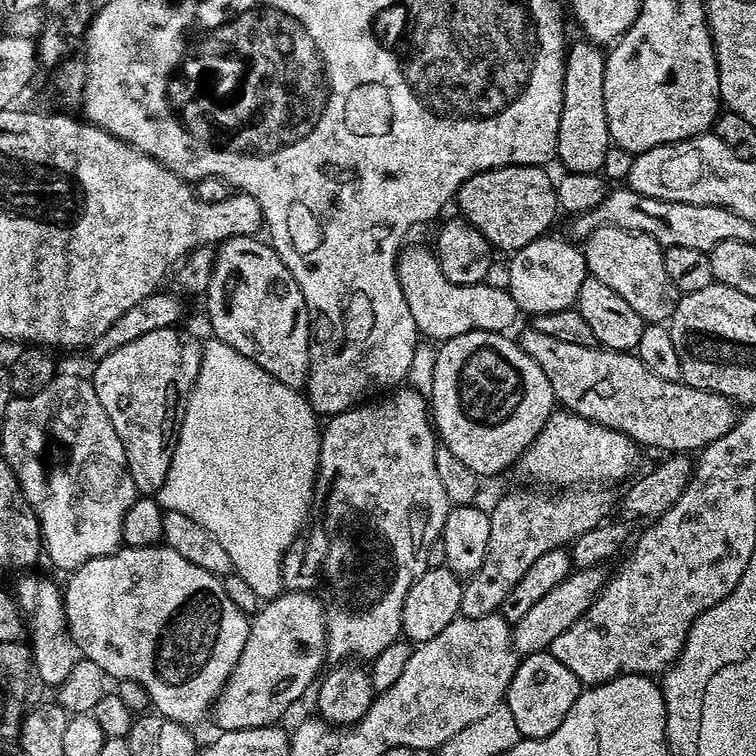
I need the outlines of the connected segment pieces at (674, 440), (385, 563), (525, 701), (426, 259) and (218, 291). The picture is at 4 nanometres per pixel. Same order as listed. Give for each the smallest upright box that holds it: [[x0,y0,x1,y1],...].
[[518,326,738,454],[284,386,450,662],[506,651,581,740],[396,247,520,342],[206,236,312,390]]

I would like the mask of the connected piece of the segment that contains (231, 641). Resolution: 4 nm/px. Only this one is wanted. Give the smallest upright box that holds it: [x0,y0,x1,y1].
[62,546,250,726]

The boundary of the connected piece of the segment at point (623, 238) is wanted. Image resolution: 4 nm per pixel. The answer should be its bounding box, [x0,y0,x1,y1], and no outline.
[582,226,682,324]

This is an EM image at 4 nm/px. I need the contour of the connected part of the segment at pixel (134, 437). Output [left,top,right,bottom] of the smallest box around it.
[90,326,202,497]

